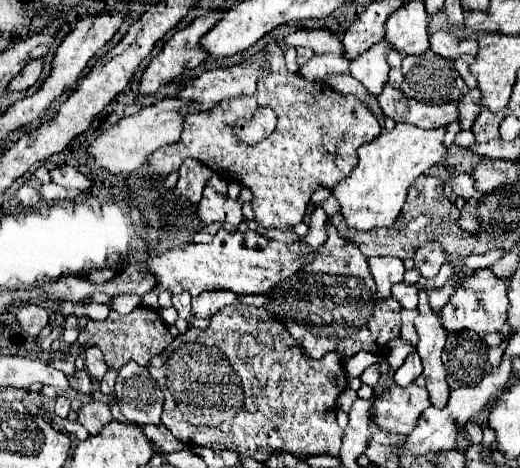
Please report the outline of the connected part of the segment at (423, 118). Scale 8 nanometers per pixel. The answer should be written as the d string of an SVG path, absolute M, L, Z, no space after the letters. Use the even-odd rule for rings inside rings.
M390 83L376 97L384 115L392 117L396 123L408 123L422 129L444 127L458 119L458 103L444 105L426 105L414 99L408 99L402 91L396 91Z

